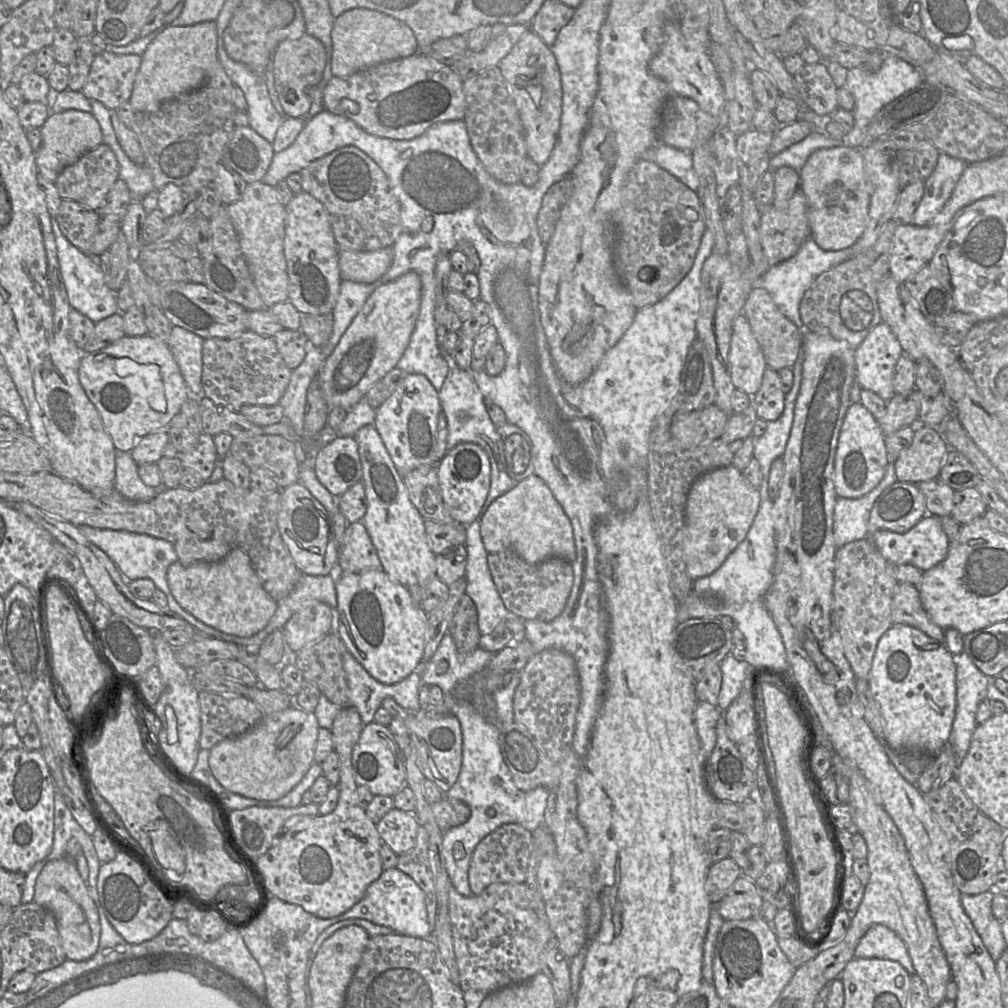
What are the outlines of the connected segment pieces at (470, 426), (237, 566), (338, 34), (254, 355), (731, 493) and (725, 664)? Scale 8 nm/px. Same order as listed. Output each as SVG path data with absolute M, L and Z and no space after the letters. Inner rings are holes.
M452 366L438 392L441 411L447 419L447 450L453 449L460 443L473 443L481 447L490 465L490 488L486 500L477 518L482 518L490 504L498 497L511 490L516 482L503 471L498 452L499 436L485 408L484 397L473 380L471 374Z
M240 548L216 563L183 566L176 561L168 568L167 582L184 610L204 624L237 637L251 637L263 630L277 609L277 602L264 590L249 556Z
M354 8L335 18L331 31L333 77L348 77L388 61L407 58L418 52L416 37L409 26L382 12Z
M245 330L233 338L207 338L202 346L203 395L216 405L239 411L244 406L279 404L290 382L291 370L272 337Z
M733 465L715 468L699 476L691 485L683 530L683 556L689 576L698 579L717 570L730 553L744 540L760 506L760 491L751 486Z
M728 654L721 661L720 667L722 682L717 706L725 711L744 689L751 665L746 660L739 661L732 654Z

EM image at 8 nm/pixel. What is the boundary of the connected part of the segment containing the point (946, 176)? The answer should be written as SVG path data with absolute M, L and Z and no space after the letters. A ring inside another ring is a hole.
M942 152L939 153L934 171L924 181L926 192L923 202L919 202L910 224L926 226L931 223L951 196L956 183L967 166L968 163L963 160Z

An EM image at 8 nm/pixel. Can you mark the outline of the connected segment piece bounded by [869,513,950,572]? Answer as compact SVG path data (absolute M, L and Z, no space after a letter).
M929 513L905 533L879 530L869 537L889 564L910 564L923 572L944 561L950 547L950 540L943 530L941 518Z

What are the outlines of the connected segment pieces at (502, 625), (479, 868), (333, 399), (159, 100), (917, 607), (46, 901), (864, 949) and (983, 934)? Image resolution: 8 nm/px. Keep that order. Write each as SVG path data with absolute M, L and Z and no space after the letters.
M508 611L491 633L481 635L479 647L491 653L498 653L503 648L524 639L524 620Z
M518 823L504 824L483 838L473 852L468 871L472 894L479 895L495 883L525 883L531 851L532 832Z
M410 271L370 294L317 375L329 409L338 406L348 412L374 383L396 367L416 326L421 291L420 277Z
M215 21L169 27L149 44L142 55L129 103L139 112L155 112L164 101L201 88L210 75L210 68L219 62Z
M899 583L896 587L892 601L892 623L917 628L939 642L945 641L945 630L931 620L915 585Z
M70 838L67 843L67 854L60 859L47 862L42 868L36 879L33 899L54 915L66 959L74 961L92 957L97 951L101 935L97 908L77 870L76 856L79 853L82 853L79 841Z
M874 924L867 930L855 948L854 957L897 961L909 975L916 973L904 941L882 924Z
M988 890L977 895L961 895L961 903L970 918L991 958L997 961L1007 949L1001 922L992 913L992 900L995 890Z

